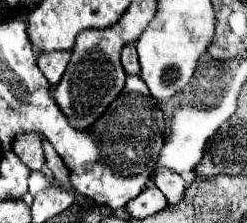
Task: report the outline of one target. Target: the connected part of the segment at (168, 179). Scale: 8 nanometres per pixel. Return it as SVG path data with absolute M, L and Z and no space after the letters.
M159 168L155 172L155 186L165 194L169 206L179 204L181 196L185 194L185 188L187 188L185 180L177 172L173 172L169 168Z

